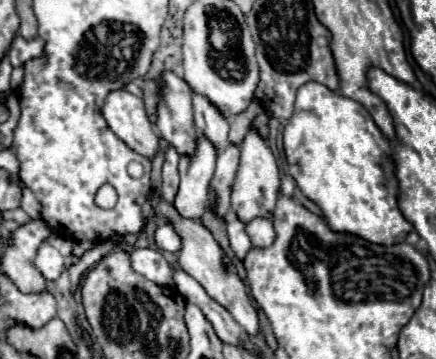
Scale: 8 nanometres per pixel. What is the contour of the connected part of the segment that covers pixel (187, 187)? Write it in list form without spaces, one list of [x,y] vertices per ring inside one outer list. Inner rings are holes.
[[[198,136],[198,146],[192,156],[180,158],[180,190],[174,208],[182,218],[200,220],[208,208],[208,186],[216,166],[216,150],[210,140]]]

